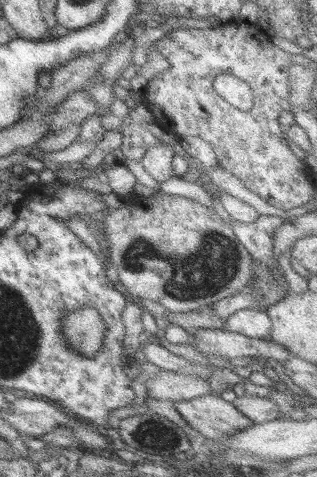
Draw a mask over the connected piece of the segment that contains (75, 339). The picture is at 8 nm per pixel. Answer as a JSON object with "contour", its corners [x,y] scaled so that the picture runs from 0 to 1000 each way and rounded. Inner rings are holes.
{"contour":[[[243,644],[192,669],[189,700],[243,744],[300,744],[319,732],[328,694],[312,660],[281,644]]]}

